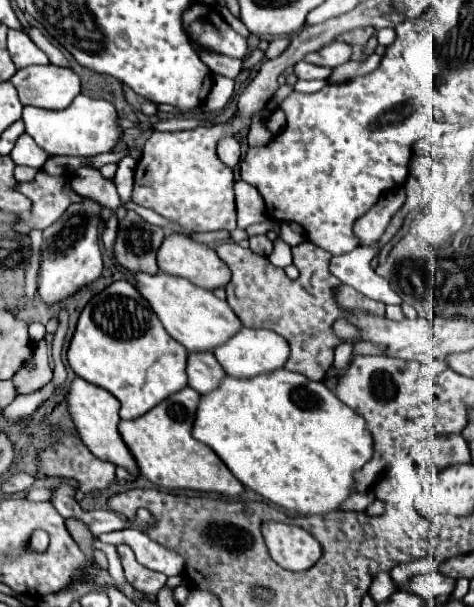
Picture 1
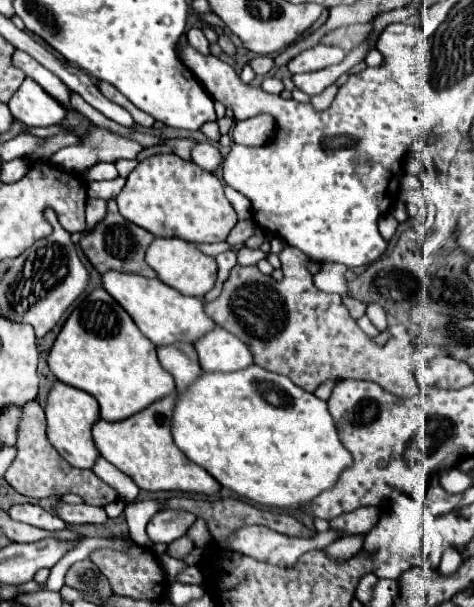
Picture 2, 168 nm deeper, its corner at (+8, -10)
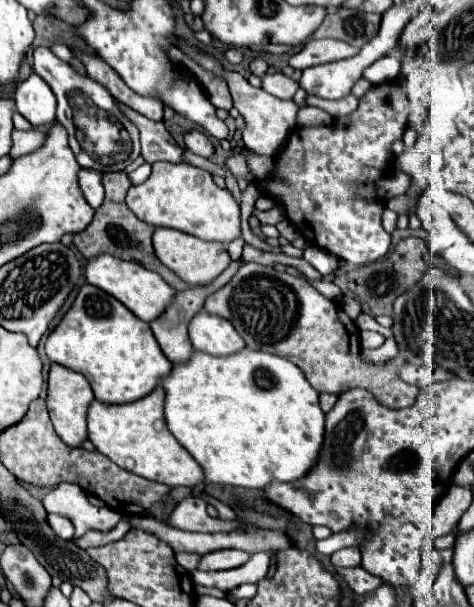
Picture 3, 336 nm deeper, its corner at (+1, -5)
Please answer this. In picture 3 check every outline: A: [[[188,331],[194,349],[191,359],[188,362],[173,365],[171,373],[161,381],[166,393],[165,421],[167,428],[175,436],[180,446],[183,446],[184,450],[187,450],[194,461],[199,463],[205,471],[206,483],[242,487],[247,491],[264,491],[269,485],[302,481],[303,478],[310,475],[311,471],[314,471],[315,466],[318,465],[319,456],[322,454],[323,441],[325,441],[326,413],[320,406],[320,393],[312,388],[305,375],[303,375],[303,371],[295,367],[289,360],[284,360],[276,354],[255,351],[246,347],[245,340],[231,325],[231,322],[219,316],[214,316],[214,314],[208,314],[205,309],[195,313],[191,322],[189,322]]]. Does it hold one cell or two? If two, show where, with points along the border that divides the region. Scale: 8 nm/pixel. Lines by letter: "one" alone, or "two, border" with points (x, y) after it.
A: two, border (245, 348), (229, 356), (216, 356), (203, 351), (194, 351)

